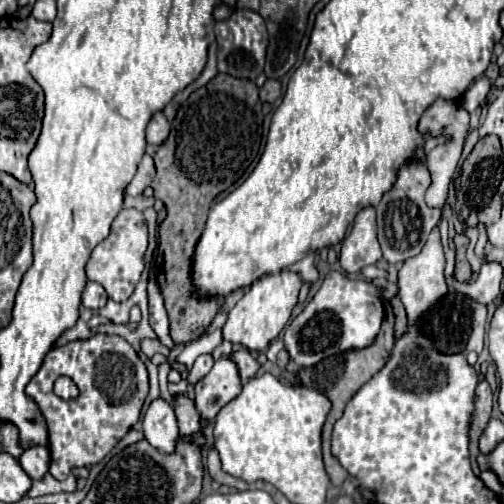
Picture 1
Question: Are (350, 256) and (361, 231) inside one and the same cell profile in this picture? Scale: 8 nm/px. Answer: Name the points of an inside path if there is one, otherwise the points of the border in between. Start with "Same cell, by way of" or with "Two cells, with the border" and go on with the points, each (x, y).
Same cell, by way of (350, 247)

